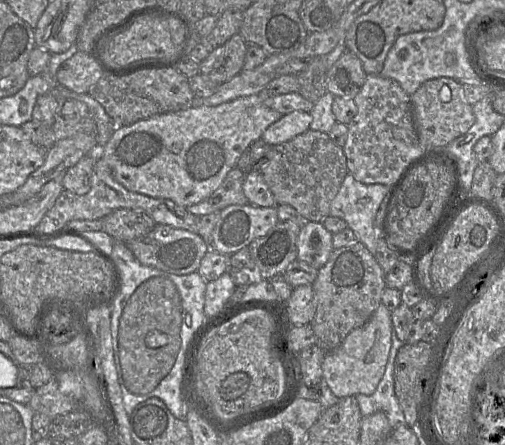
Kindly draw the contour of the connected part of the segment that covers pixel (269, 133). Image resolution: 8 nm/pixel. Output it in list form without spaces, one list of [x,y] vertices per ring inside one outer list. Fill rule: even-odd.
[[[290,112],[271,124],[263,132],[261,139],[271,146],[286,142],[310,129],[311,122],[312,116],[308,112]]]

